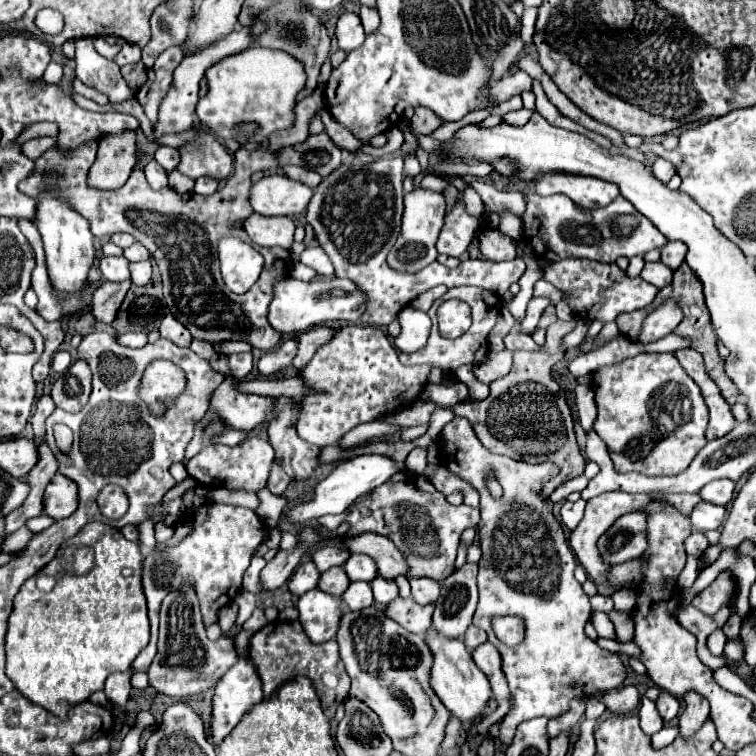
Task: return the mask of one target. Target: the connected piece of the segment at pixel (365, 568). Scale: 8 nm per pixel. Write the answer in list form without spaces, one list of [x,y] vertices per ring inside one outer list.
[[[351,554],[351,558],[343,564],[349,580],[373,580],[377,576],[377,570],[375,570],[375,562],[365,556],[365,554]]]

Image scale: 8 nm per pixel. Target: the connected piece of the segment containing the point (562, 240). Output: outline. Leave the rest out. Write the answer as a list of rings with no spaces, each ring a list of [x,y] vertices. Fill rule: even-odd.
[[[529,192],[527,210],[523,214],[523,234],[527,242],[533,246],[535,256],[541,256],[541,250],[545,250],[549,260],[587,258],[595,262],[613,264],[619,256],[641,256],[653,248],[663,248],[667,244],[667,238],[623,196],[619,196],[615,202],[601,210],[583,210],[563,194],[543,198]],[[535,220],[539,220],[537,230]]]

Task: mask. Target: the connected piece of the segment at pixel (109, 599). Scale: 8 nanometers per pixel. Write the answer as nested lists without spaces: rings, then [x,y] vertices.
[[[91,522],[87,524],[75,538],[71,538],[63,542],[62,552],[57,552],[57,558],[53,562],[49,562],[39,574],[47,574],[47,576],[53,576],[55,578],[55,588],[51,592],[41,592],[37,586],[35,586],[35,580],[37,576],[29,578],[19,594],[15,596],[15,604],[13,604],[13,612],[9,616],[9,626],[7,626],[7,634],[5,634],[5,652],[7,652],[7,676],[9,680],[15,684],[15,688],[31,702],[35,702],[37,706],[43,706],[47,712],[55,714],[57,718],[67,718],[71,706],[77,706],[79,702],[87,702],[89,696],[93,692],[99,692],[103,690],[105,686],[105,680],[109,674],[113,672],[125,672],[131,668],[131,662],[137,658],[137,654],[147,646],[149,642],[149,620],[147,620],[147,604],[145,604],[145,594],[143,594],[143,588],[141,588],[141,552],[139,552],[139,544],[137,542],[129,542],[123,538],[123,534],[111,526],[105,526],[105,524],[97,524],[97,522]]]

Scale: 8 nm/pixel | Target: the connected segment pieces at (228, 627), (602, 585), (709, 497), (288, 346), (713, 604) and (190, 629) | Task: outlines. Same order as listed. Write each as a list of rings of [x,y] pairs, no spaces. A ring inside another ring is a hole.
[[[231,602],[231,606],[225,606],[225,610],[221,610],[221,614],[219,614],[221,630],[231,632],[235,626],[235,618],[237,618],[237,604]]]
[[[607,492],[607,494],[601,494],[601,496],[597,496],[597,498],[587,500],[584,516],[581,522],[579,522],[579,526],[577,526],[577,528],[571,532],[571,536],[569,536],[569,546],[571,546],[571,550],[575,552],[575,556],[577,556],[577,560],[581,562],[581,566],[585,566],[587,574],[593,578],[593,582],[595,582],[599,594],[611,596],[611,594],[615,592],[615,588],[607,586],[607,582],[605,582],[605,578],[603,578],[603,576],[605,576],[605,570],[607,570],[609,566],[601,562],[601,554],[599,554],[599,550],[597,550],[597,540],[599,540],[599,536],[601,536],[619,516],[623,516],[625,512],[633,512],[633,510],[637,510],[637,508],[648,504],[648,499],[649,496],[644,493],[629,494],[623,492]]]
[[[715,480],[715,482],[709,482],[707,486],[701,488],[701,498],[711,502],[711,504],[719,504],[719,506],[725,506],[731,498],[733,498],[733,490],[735,490],[735,482],[731,480]]]
[[[289,338],[277,350],[265,354],[259,360],[259,372],[261,372],[261,376],[273,376],[273,374],[289,368],[291,362],[293,362],[293,358],[295,358],[297,348],[299,348],[297,338]]]
[[[721,572],[717,576],[717,580],[705,588],[699,598],[693,600],[693,606],[699,608],[703,614],[715,614],[721,604],[725,604],[729,600],[729,596],[735,592],[735,580],[733,580],[733,574],[731,572]]]
[[[183,584],[183,588],[173,590],[165,596],[161,604],[161,624],[159,624],[159,644],[157,644],[157,656],[147,668],[149,684],[165,696],[177,698],[177,700],[189,700],[195,696],[201,696],[203,692],[215,688],[223,674],[239,662],[239,654],[235,652],[233,640],[227,636],[221,636],[217,642],[211,642],[205,636],[199,602],[191,586]]]

